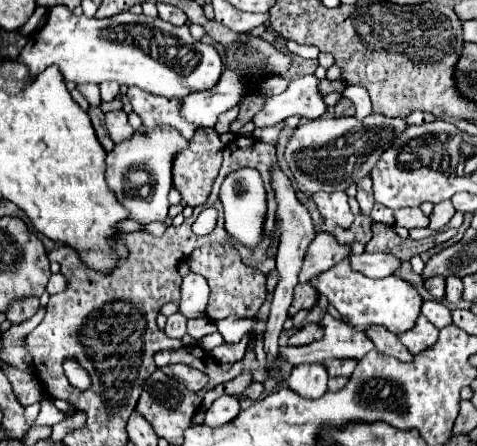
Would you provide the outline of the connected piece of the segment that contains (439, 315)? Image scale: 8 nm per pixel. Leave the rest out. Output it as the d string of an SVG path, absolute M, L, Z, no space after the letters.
M425 300L423 302L423 308L421 308L421 314L437 328L445 328L451 324L451 310L443 304L443 302L437 302L437 300Z

